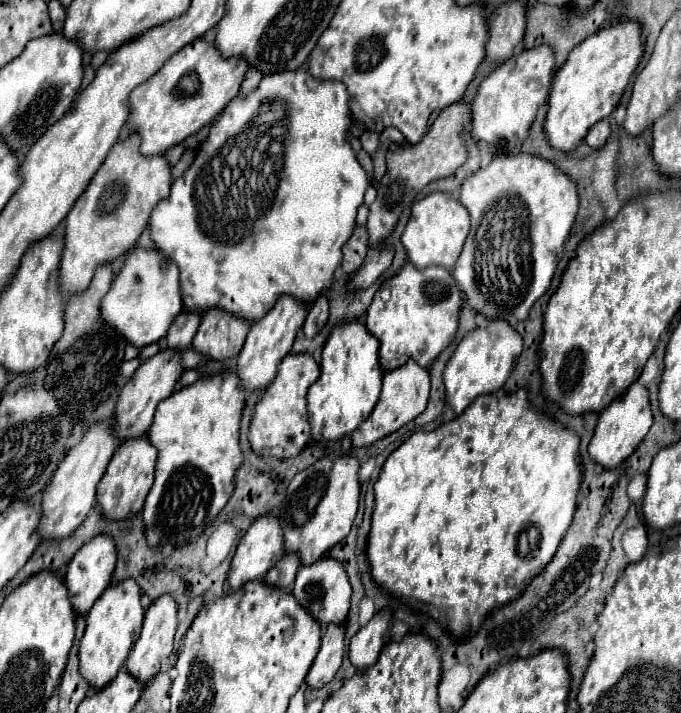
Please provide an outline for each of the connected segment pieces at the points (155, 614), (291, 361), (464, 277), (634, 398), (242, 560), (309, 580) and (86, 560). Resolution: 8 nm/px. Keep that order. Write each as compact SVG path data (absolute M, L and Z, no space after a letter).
M160 596L146 610L140 638L132 646L132 652L130 652L130 656L128 656L126 664L124 664L124 668L128 672L132 672L132 676L138 682L142 682L142 684L150 682L158 674L158 670L160 670L162 656L168 656L172 652L172 642L174 642L174 632L176 632L176 614L178 614L178 606L176 606L172 596Z
M288 354L280 368L276 380L266 388L262 400L254 408L254 418L250 424L250 444L258 456L276 456L280 460L292 458L302 452L310 438L310 422L306 410L308 388L318 380L320 366L310 354Z
M506 154L496 156L486 168L474 172L464 180L460 202L470 212L472 228L464 250L452 270L454 280L464 292L470 308L478 314L490 320L526 320L534 302L550 288L554 270L558 266L558 256L574 224L578 212L576 182L540 156Z
M634 382L628 388L628 392L612 400L612 404L604 408L604 412L600 412L598 424L594 428L594 436L588 446L590 458L602 464L604 468L618 468L638 448L650 426L652 426L652 412L648 402L648 390L640 382Z
M258 516L240 538L230 564L228 584L236 592L250 580L260 580L284 556L280 524L272 516Z
M322 558L312 566L302 566L296 574L296 582L294 582L294 590L292 590L294 598L320 622L320 624L344 624L348 610L350 610L350 582L346 576L346 570L340 562L336 562L334 558Z
M96 536L96 540L90 540L88 544L84 544L84 548L80 548L80 552L76 552L66 572L66 588L68 594L72 596L72 608L76 614L88 614L92 604L108 588L114 566L116 566L116 546L112 544L110 536Z

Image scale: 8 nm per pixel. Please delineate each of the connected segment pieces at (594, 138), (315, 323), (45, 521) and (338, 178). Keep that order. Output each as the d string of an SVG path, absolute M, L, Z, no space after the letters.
M600 120L600 124L594 124L586 136L586 142L592 146L592 148L602 148L606 138L610 136L610 124L608 120Z
M322 294L310 308L308 308L308 316L304 322L304 334L306 338L314 338L328 322L328 314L330 314L330 306L326 296Z
M98 422L96 426L92 426L84 434L84 438L74 448L70 448L66 458L56 468L52 480L44 488L42 518L40 518L40 526L38 526L38 532L42 538L64 540L64 538L70 538L78 530L78 526L86 520L88 512L94 508L96 486L98 486L102 474L106 472L106 466L116 448L118 448L118 444L116 444L116 440L112 440L112 436L108 436L106 422Z
M304 68L296 72L280 72L272 76L264 76L260 88L254 90L246 98L234 98L222 112L222 116L212 124L208 138L202 142L196 160L190 168L172 182L172 192L166 200L158 202L152 210L148 228L150 238L160 254L172 260L180 268L180 292L184 300L186 312L206 312L210 308L222 308L238 318L248 322L260 320L280 296L292 296L298 302L310 304L314 302L324 288L330 288L334 282L334 272L342 262L342 246L352 236L356 226L358 206L364 202L364 192L370 184L366 170L356 160L356 154L346 140L346 132L350 126L350 108L348 108L348 90L344 84L336 80L312 80Z

